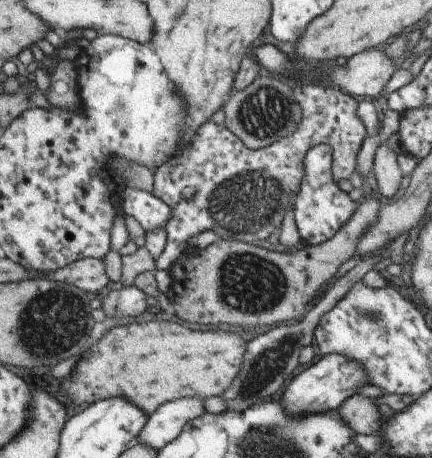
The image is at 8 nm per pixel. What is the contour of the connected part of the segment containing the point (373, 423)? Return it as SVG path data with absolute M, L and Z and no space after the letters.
M359 393L347 398L338 408L341 420L357 434L371 435L378 433L384 423L379 405L369 397Z

